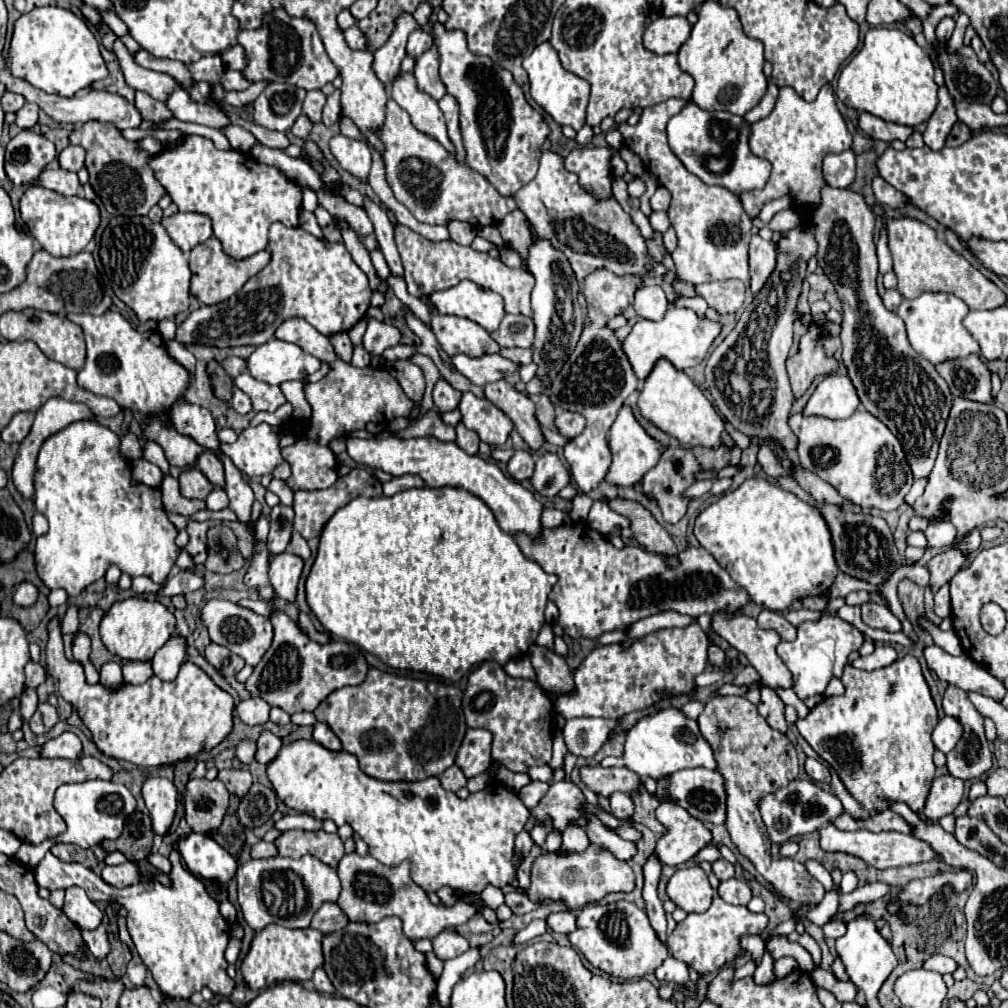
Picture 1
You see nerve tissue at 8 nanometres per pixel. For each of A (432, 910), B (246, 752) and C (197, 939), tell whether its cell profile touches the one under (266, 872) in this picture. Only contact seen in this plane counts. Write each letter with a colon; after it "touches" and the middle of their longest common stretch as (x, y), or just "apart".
A: touches (340, 884)
B: apart
C: apart

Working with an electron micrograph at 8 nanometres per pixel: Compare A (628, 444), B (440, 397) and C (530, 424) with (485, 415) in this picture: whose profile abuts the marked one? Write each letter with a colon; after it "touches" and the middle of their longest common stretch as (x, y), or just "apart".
A: apart
B: touches (460, 399)
C: touches (501, 410)

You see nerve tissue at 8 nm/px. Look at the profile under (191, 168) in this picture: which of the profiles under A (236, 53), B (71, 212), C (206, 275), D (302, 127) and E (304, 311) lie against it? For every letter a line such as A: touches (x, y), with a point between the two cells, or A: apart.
A: apart
B: apart
C: touches (231, 256)
D: apart
E: touches (282, 224)

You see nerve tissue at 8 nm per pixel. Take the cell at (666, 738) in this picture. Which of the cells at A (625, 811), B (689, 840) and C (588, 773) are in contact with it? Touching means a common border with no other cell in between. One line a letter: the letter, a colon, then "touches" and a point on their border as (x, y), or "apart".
A: apart
B: touches (662, 775)
C: touches (621, 766)

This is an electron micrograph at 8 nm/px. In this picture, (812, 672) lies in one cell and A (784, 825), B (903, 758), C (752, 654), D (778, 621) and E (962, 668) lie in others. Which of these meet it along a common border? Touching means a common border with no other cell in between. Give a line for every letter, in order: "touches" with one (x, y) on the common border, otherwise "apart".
A: apart
B: touches (843, 670)
C: touches (784, 663)
D: touches (795, 636)
E: apart

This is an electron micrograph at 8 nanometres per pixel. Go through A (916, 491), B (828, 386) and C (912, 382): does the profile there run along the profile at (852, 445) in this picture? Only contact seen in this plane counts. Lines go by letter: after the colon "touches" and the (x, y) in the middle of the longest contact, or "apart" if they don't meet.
A: touches (908, 492)
B: touches (829, 418)
C: touches (896, 438)

